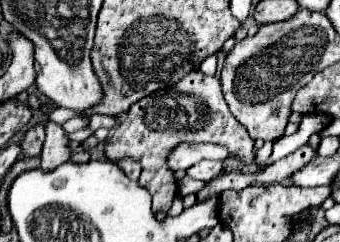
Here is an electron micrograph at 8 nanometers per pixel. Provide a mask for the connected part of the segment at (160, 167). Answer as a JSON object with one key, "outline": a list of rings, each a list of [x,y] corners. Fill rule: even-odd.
{"outline":[[[200,70],[186,74],[184,78],[192,78],[190,84],[182,92],[182,80],[174,86],[166,86],[142,100],[138,100],[122,118],[114,136],[104,144],[104,156],[108,160],[116,160],[122,156],[130,156],[142,164],[140,184],[152,196],[152,212],[168,212],[174,198],[178,182],[174,172],[168,168],[166,158],[170,150],[182,142],[216,142],[236,152],[236,156],[254,156],[254,140],[248,136],[246,128],[238,124],[238,120],[230,114],[228,104],[224,102],[220,78],[206,76]]]}

